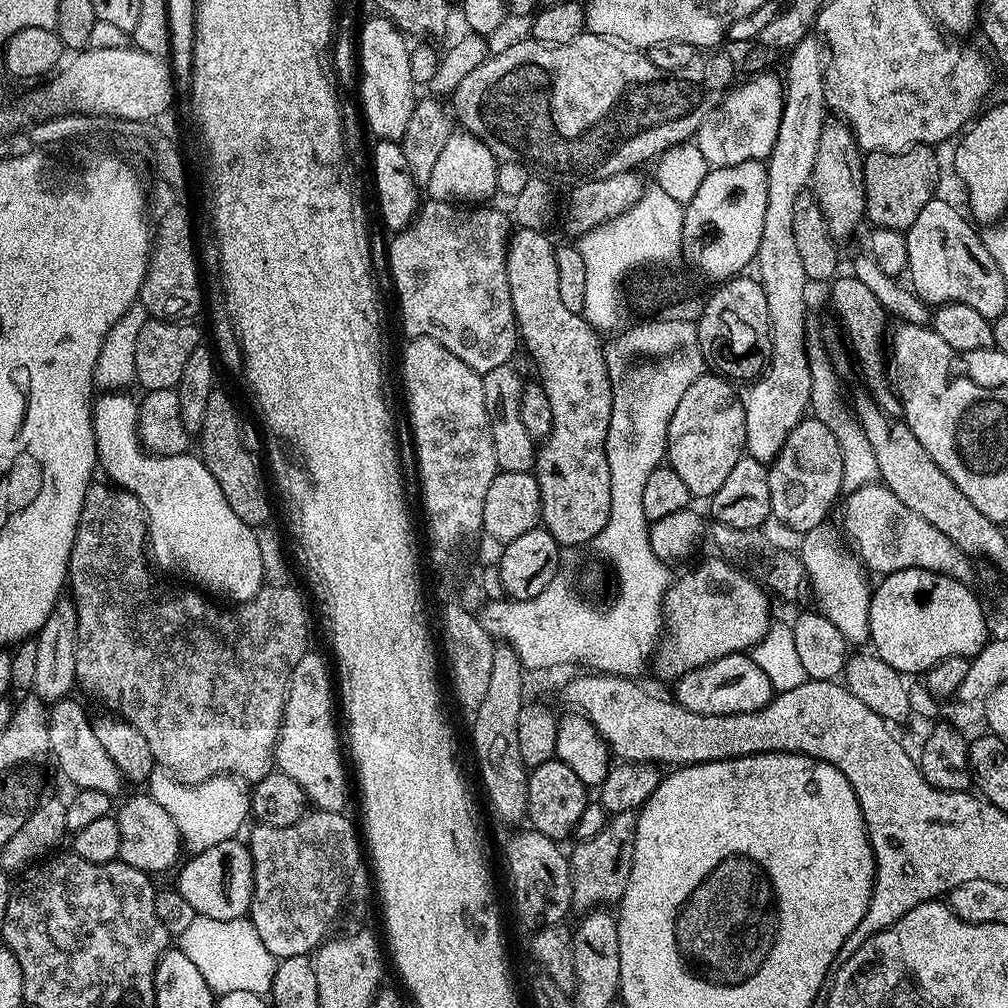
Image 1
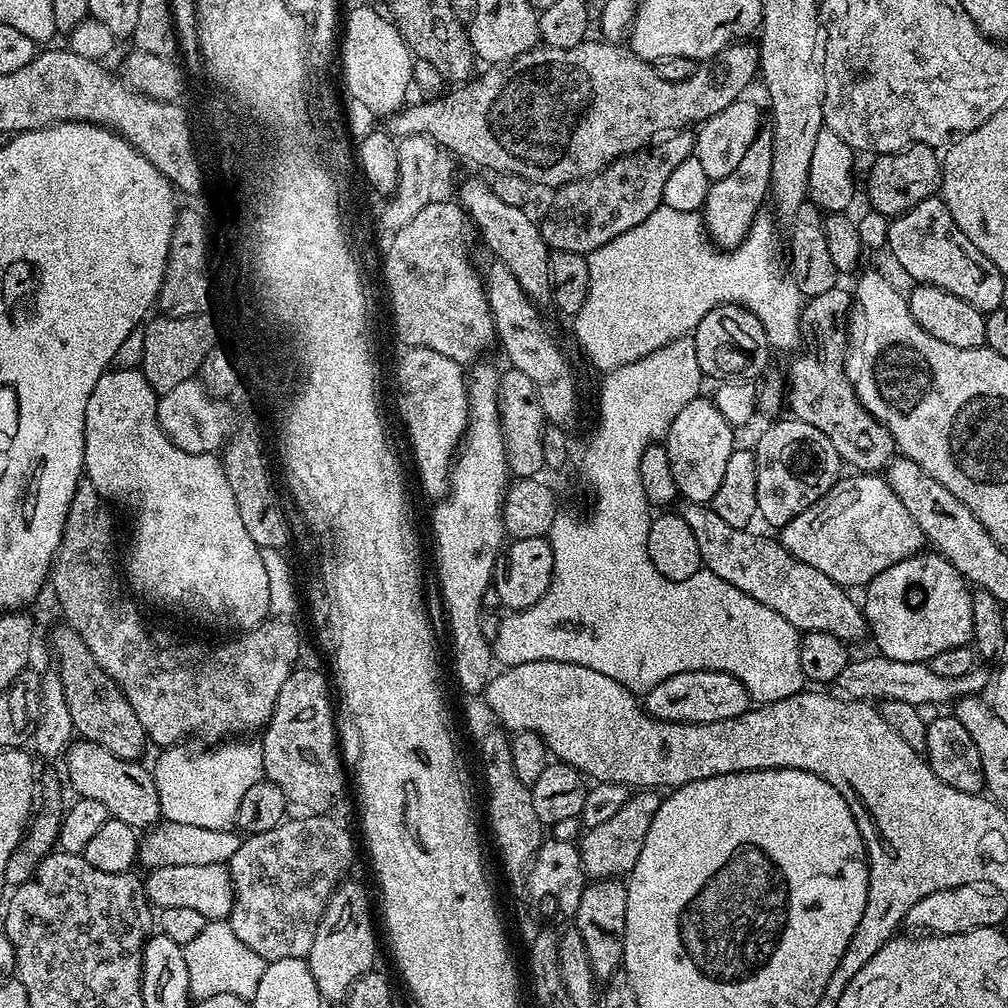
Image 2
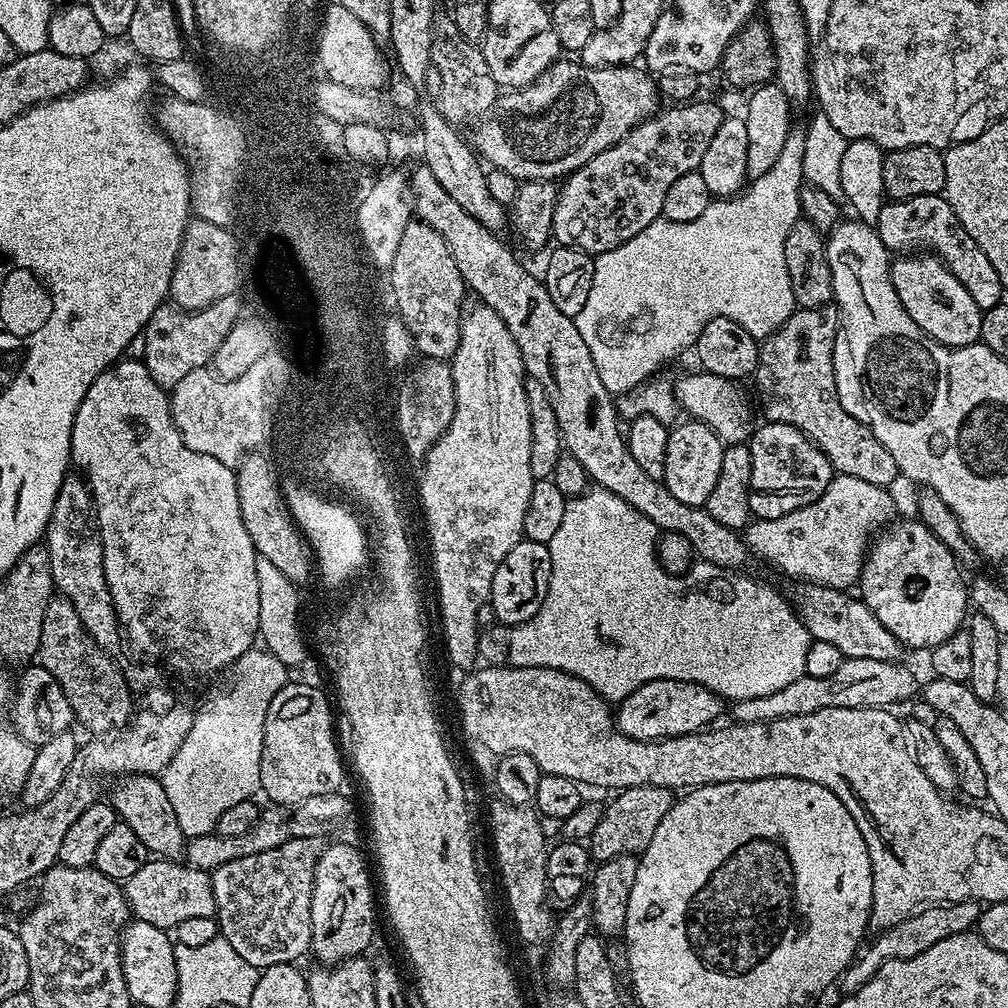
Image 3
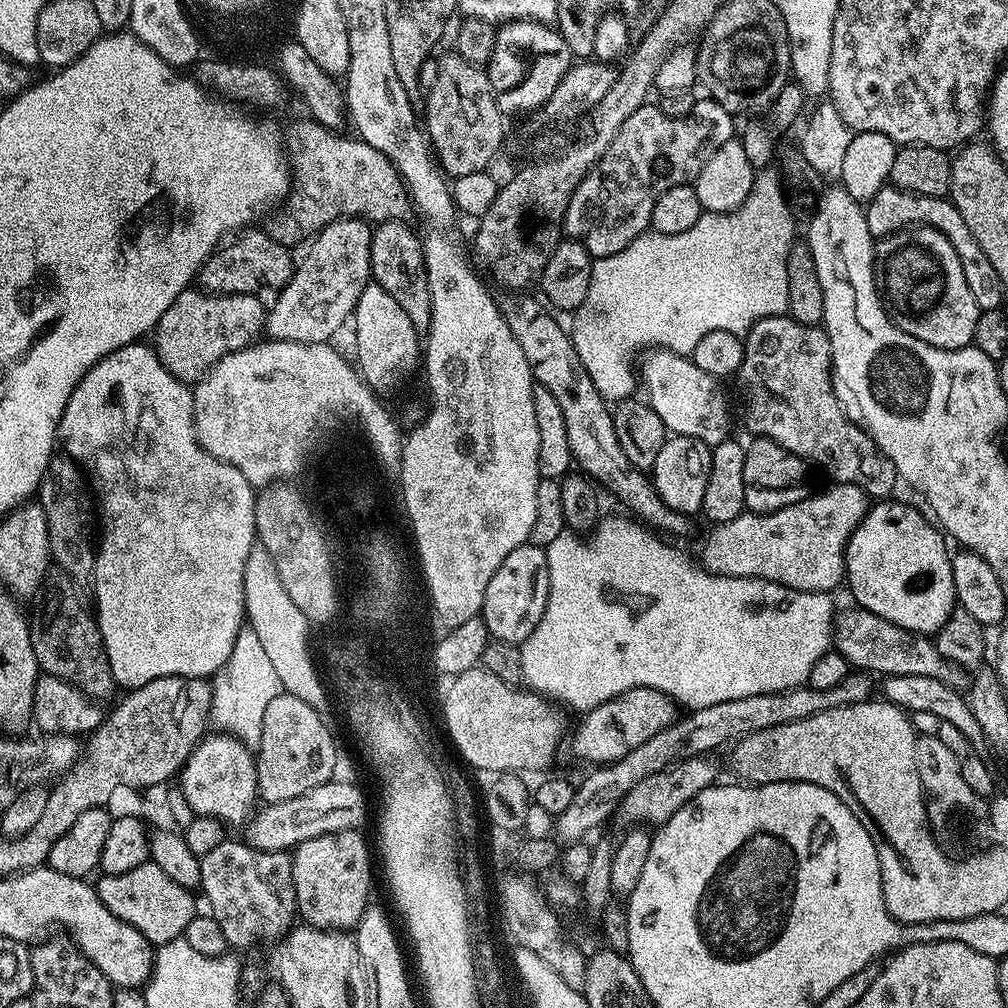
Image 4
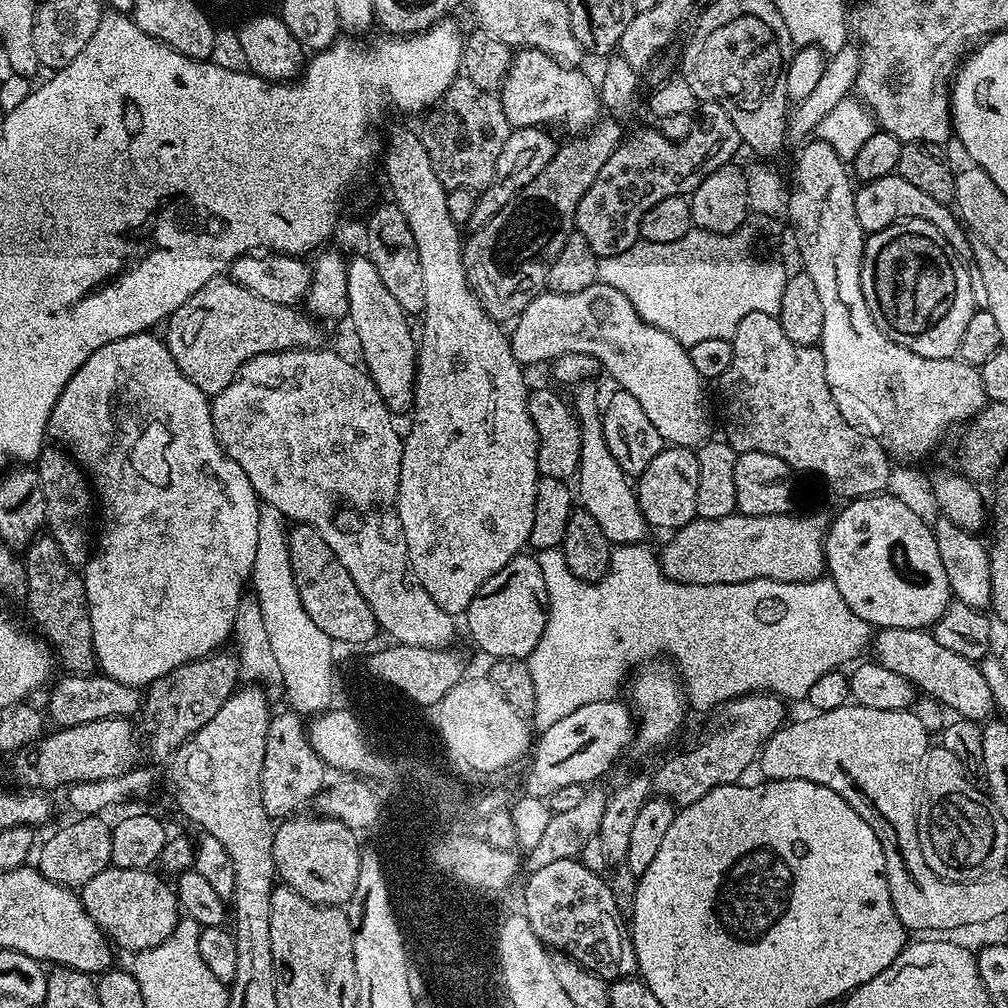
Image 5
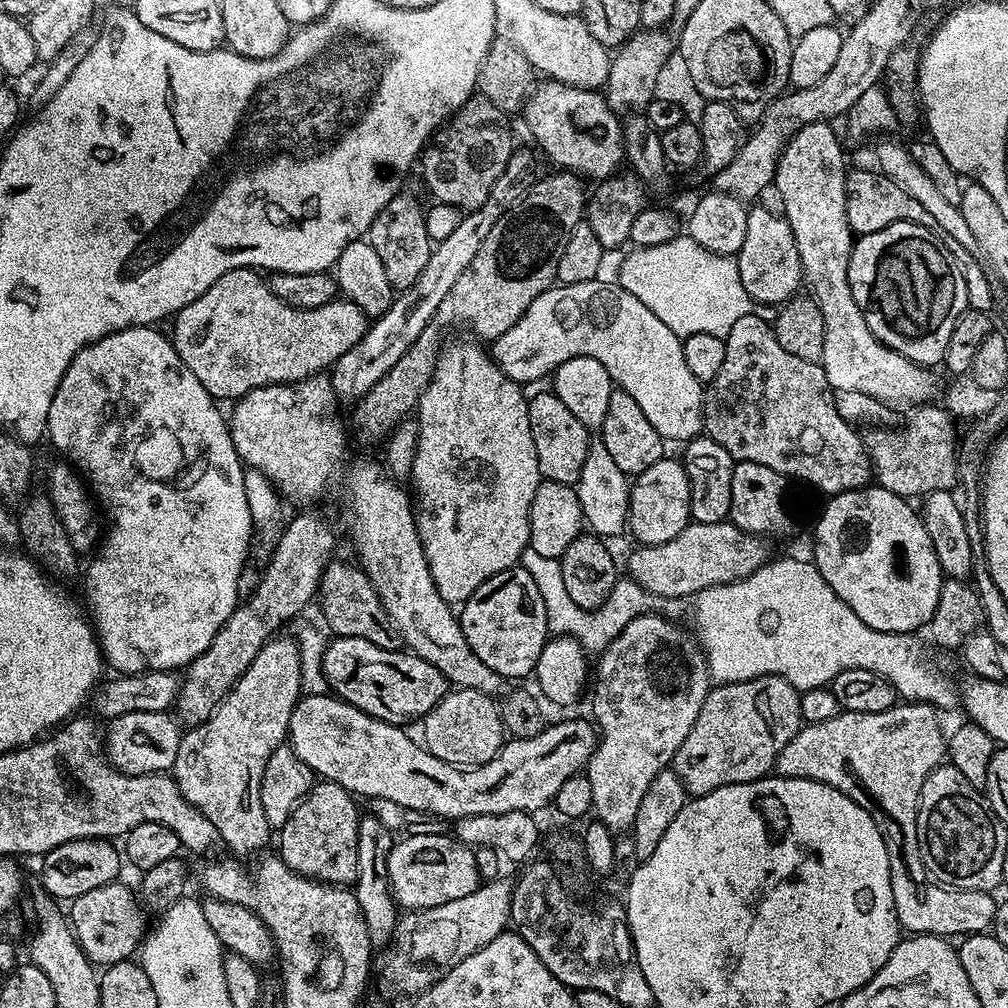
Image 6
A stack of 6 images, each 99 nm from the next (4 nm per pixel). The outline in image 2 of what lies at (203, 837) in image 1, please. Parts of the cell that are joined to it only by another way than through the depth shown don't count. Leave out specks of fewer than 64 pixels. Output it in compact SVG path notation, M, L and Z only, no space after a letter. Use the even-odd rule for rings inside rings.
M224 742L213 752L187 752L184 746L163 749L150 771L160 799L160 815L165 821L210 830L228 830L235 825L242 794L265 779L260 744Z

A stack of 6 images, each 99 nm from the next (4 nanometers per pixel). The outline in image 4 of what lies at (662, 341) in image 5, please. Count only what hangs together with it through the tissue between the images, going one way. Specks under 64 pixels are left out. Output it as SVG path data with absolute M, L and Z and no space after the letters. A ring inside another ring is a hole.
M665 348L647 349L643 356L638 362L638 374L643 387L645 384L648 390L648 403L662 418L667 431L677 436L698 438L709 447L718 445L729 437L728 400L717 377L699 369L689 357L666 351Z

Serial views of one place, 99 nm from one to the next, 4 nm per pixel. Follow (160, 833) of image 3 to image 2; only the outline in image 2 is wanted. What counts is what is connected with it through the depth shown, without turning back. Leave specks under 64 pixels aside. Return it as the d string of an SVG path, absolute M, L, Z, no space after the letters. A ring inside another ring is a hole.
M79 738L73 739L68 745L62 763L68 771L68 780L76 791L75 795L79 798L94 798L94 802L102 802L111 819L126 822L137 830L147 830L161 823L156 783L151 771L147 767L143 768L143 763L114 758L110 750L102 750L102 746Z

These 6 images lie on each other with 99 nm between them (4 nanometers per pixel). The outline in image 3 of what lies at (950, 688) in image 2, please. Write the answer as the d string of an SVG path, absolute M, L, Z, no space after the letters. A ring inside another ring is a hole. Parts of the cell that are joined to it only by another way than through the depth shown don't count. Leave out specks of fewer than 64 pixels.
M845 658L842 666L830 678L814 678L813 676L804 675L790 686L784 687L783 690L774 690L774 694L762 694L762 698L746 698L737 700L731 705L731 719L738 724L753 724L754 722L774 722L778 718L798 718L802 714L814 714L818 710L827 708L887 708L891 709L892 704L900 704L903 700L911 701L912 695L917 695L918 684L912 677L912 672L908 668L903 668L903 663L891 660L890 662L878 662L874 658Z

